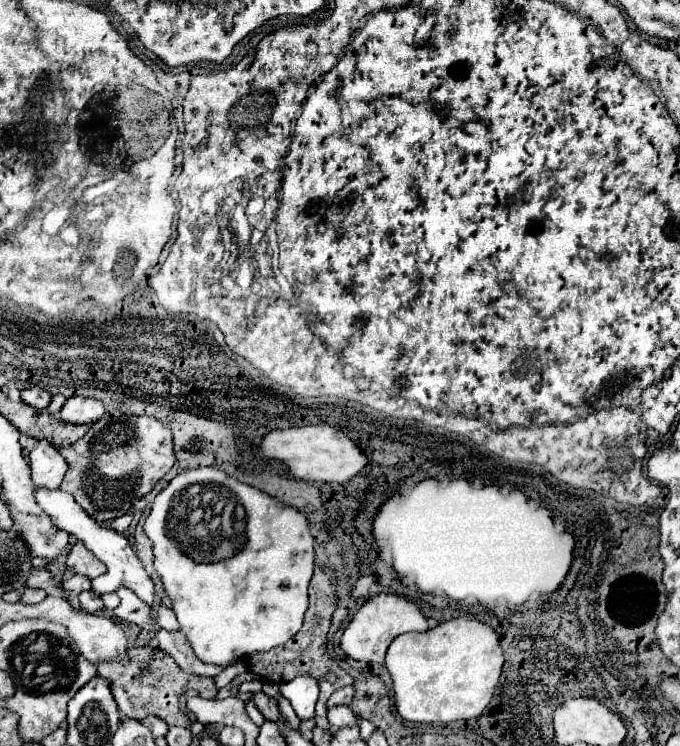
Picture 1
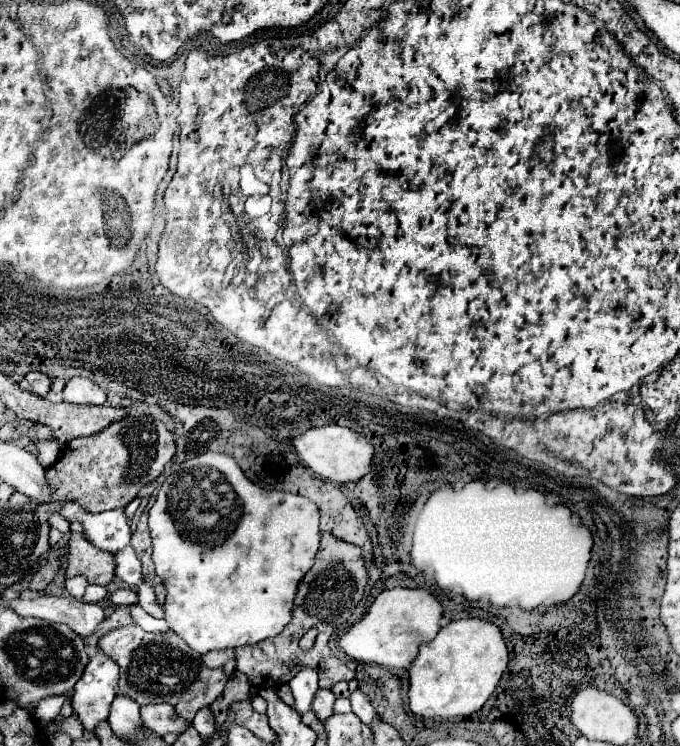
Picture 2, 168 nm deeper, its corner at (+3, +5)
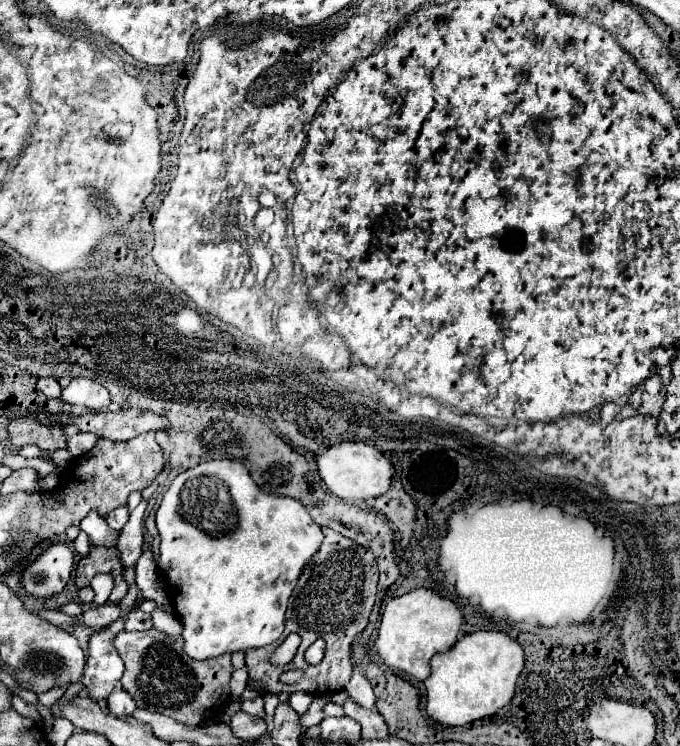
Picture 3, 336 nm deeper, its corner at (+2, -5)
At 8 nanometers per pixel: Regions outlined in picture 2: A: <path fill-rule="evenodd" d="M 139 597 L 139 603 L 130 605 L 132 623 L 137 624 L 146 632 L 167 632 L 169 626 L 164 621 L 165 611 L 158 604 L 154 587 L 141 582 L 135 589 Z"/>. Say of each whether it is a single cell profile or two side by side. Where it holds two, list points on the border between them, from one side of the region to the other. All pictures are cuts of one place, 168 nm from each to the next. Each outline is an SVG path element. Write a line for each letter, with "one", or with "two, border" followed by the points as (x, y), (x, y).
A: two, border (138, 603), (155, 617), (163, 619)

